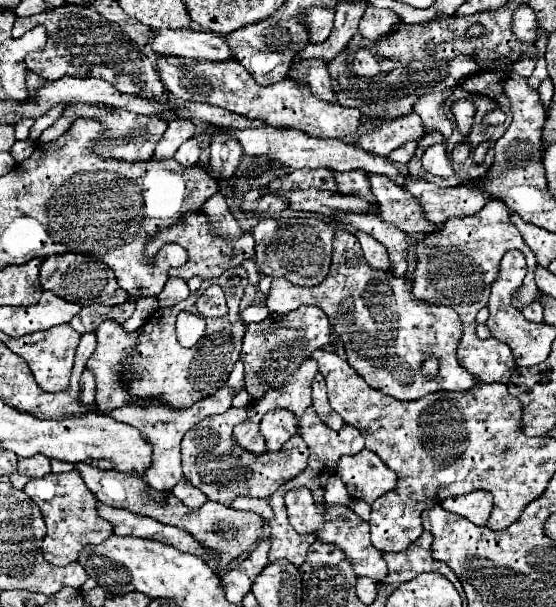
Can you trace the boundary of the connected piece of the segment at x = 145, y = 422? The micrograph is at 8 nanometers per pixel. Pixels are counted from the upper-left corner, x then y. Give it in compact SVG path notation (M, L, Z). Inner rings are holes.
M221 387L215 395L209 395L201 401L193 403L193 407L187 407L187 409L181 409L181 411L167 407L167 405L155 405L155 407L149 407L149 409L143 407L143 405L133 405L133 407L115 409L111 413L111 417L121 421L121 423L135 427L137 431L141 431L141 435L145 435L145 441L151 443L151 447L153 447L153 459L151 459L151 465L145 469L145 479L153 489L171 491L177 485L177 479L183 477L183 473L181 473L181 453L179 453L179 443L181 443L183 435L195 423L199 423L201 419L211 417L215 413L225 413L231 407L231 397L233 395L225 387Z

